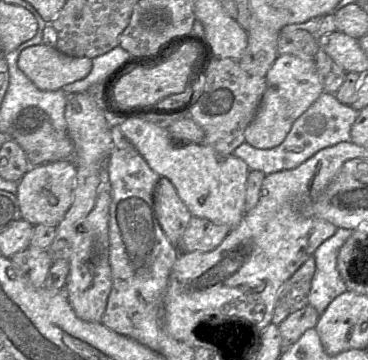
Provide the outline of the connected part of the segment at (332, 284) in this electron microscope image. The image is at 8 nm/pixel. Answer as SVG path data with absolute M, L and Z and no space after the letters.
M338 228L335 234L325 240L313 254L316 269L309 293L309 304L320 315L337 296L347 291L337 268L337 257L340 248L351 234L351 229Z

